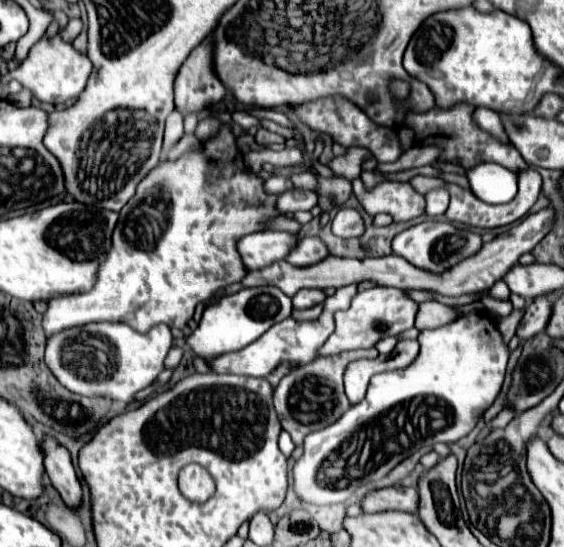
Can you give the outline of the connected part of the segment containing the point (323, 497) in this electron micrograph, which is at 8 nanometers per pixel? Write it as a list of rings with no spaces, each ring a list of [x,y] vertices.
[[[469,312],[467,316],[459,316],[457,320],[445,326],[433,330],[421,330],[419,338],[421,338],[421,352],[417,356],[417,362],[413,362],[413,366],[373,376],[367,396],[359,404],[351,406],[337,422],[317,432],[311,432],[305,438],[303,444],[305,452],[295,462],[293,468],[295,492],[301,500],[311,504],[347,502],[349,496],[353,496],[359,486],[385,478],[397,464],[401,464],[413,452],[423,450],[423,444],[425,446],[433,446],[437,442],[451,444],[467,436],[475,428],[479,416],[483,416],[483,412],[495,402],[505,380],[509,350],[501,340],[495,320],[489,318],[487,312]]]

